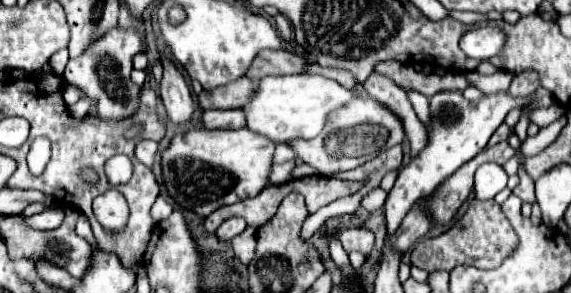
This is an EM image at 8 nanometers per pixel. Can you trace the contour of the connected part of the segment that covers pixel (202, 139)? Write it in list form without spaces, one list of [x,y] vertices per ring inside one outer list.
[[[246,127],[238,131],[192,129],[176,133],[162,151],[162,181],[178,207],[208,217],[218,207],[256,197],[266,187],[274,147],[274,141]]]

